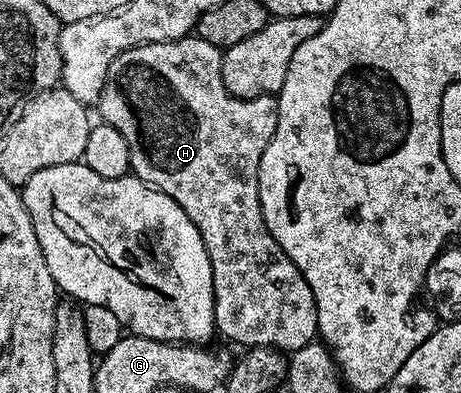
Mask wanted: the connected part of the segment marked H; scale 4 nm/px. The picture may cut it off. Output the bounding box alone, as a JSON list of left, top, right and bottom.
[97,36,319,352]

